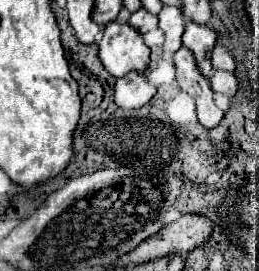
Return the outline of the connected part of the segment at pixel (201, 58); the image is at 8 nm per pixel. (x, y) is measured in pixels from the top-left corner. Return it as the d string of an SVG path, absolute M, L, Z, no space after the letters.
M187 24L185 34L183 34L181 40L183 40L183 46L193 52L193 58L197 62L199 72L209 80L209 76L211 76L209 56L211 56L211 50L215 46L215 32L207 26Z

